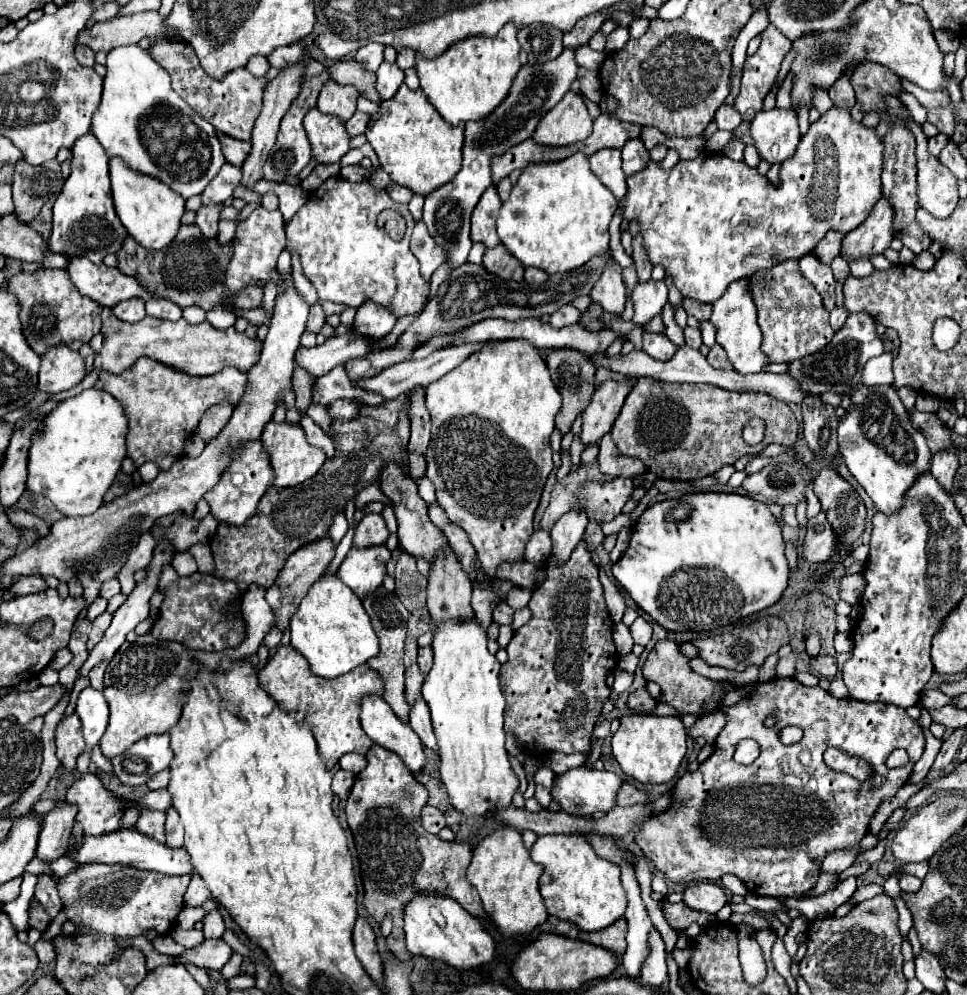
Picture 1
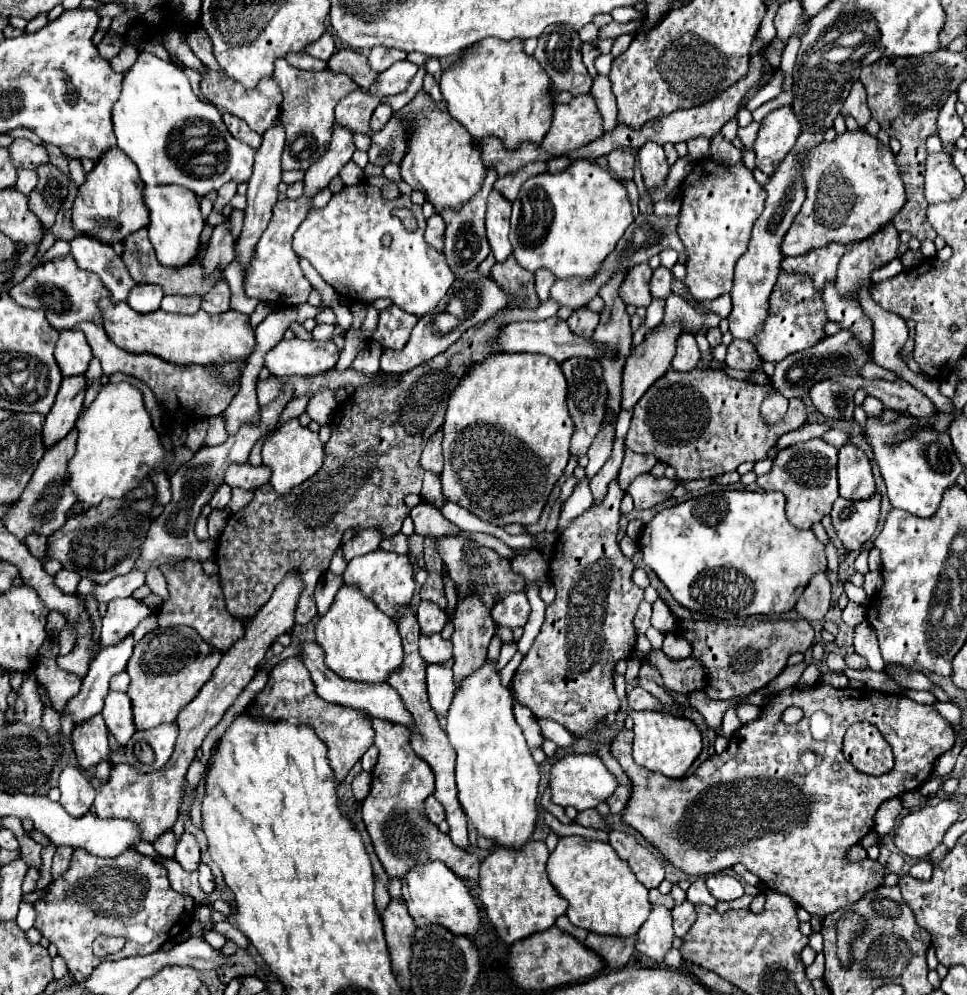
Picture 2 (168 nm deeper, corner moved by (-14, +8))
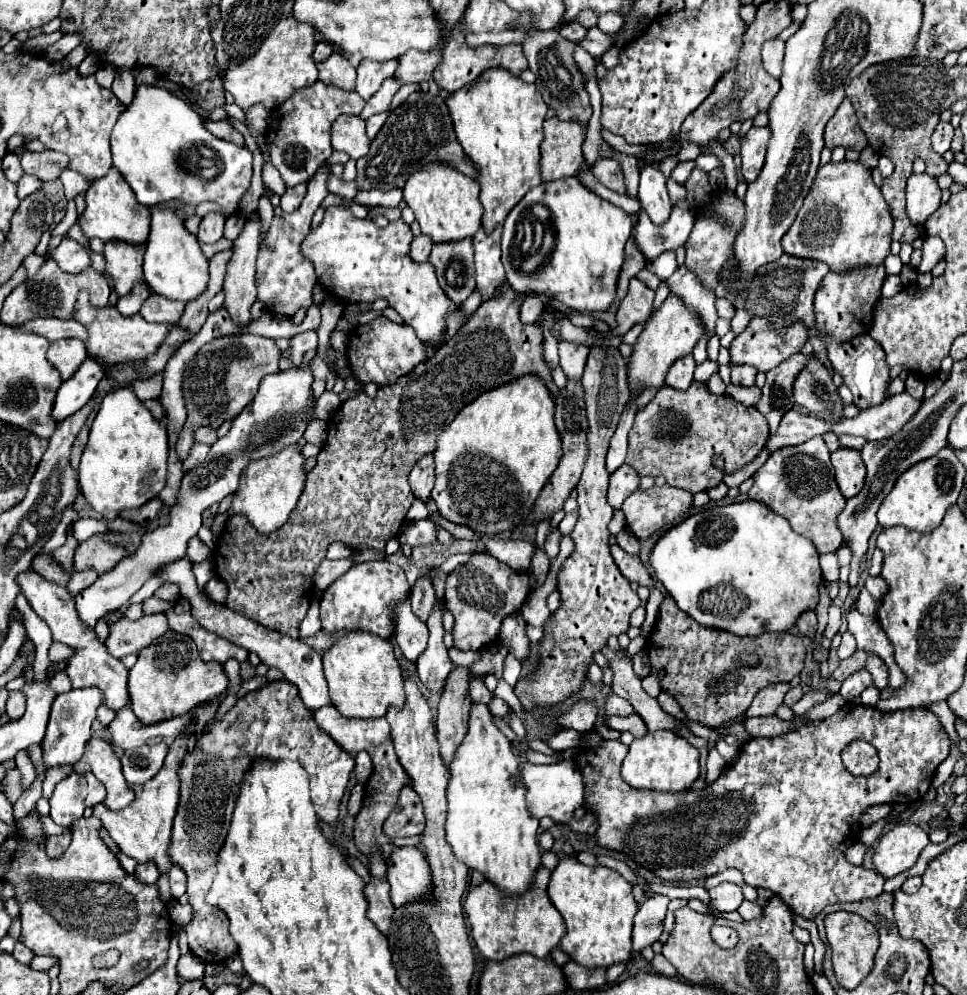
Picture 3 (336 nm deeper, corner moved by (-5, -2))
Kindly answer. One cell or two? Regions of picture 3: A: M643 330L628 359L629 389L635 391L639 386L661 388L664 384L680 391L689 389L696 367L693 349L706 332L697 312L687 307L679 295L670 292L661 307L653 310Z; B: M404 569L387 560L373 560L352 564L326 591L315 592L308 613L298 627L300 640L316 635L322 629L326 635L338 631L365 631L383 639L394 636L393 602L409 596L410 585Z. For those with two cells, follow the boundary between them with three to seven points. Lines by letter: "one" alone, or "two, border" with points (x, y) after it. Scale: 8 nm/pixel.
A: two, border (692, 354), (686, 354), (678, 358), (669, 367), (664, 378), (665, 383)
B: two, border (323, 592), (318, 608), (321, 628)

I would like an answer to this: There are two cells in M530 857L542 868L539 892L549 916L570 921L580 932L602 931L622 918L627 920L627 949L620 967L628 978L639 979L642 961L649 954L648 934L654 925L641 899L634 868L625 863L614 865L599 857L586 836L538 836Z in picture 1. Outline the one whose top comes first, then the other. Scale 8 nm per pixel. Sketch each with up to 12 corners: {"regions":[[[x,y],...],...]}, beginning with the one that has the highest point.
{"regions":[[[538,836],[549,916],[580,932],[624,918],[620,866],[586,836]],[[623,863],[628,899],[627,949],[620,967],[639,979],[654,925],[641,899],[634,868]]]}

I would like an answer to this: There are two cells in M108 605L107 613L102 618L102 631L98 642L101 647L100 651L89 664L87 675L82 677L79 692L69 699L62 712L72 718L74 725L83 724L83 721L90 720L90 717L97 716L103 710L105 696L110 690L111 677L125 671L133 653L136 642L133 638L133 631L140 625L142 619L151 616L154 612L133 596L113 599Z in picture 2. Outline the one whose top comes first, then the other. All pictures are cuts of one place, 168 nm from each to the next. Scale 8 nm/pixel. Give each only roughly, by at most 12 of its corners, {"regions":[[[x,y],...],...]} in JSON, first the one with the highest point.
{"regions":[[[133,596],[113,599],[100,647],[118,644],[154,612]],[[130,634],[100,648],[79,692],[62,712],[74,725],[103,710],[110,679],[125,667],[135,642]]]}

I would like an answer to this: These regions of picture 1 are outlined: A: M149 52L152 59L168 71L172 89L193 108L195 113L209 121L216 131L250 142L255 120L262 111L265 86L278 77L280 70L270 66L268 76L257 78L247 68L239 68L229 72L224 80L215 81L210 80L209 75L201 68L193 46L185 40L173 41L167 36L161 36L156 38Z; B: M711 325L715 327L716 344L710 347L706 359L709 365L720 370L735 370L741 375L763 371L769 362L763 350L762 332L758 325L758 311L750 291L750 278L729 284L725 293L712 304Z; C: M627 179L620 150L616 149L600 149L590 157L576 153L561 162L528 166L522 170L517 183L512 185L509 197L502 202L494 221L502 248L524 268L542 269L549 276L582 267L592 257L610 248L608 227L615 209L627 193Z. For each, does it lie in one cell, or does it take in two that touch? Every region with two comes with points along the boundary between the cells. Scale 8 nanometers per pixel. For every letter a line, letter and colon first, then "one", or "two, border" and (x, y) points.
A: one
B: two, border (716, 344), (725, 351), (733, 369)
C: two, border (588, 157), (590, 170), (620, 201)

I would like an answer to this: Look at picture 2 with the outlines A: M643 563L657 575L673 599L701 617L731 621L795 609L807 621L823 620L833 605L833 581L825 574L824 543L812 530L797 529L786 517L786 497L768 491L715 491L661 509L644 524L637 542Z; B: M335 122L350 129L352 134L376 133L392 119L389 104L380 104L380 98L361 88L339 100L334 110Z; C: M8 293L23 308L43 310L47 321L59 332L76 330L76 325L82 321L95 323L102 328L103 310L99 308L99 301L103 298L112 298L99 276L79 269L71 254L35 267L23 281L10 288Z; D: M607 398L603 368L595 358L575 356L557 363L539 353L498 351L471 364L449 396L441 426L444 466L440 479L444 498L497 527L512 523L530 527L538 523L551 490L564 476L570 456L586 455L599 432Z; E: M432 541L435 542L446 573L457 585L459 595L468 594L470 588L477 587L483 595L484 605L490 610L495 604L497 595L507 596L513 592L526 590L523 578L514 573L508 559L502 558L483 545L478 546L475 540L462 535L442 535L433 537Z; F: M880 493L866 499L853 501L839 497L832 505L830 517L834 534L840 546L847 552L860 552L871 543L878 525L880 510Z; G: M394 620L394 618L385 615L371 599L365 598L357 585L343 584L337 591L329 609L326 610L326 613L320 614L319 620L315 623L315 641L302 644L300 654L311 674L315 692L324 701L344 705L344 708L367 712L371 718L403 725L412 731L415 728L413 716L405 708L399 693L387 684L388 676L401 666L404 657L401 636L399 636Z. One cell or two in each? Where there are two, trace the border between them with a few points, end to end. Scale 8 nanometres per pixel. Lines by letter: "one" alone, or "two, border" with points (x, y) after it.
A: two, border (825, 572), (818, 571), (808, 581), (798, 596), (794, 608)
B: two, border (379, 103), (372, 111), (368, 120), (371, 132)
C: one
D: two, border (560, 363), (567, 383), (567, 411), (573, 422), (569, 440), (571, 454)
E: one
F: one
G: two, border (313, 642), (322, 651), (323, 662), (340, 676), (367, 683), (386, 682)

